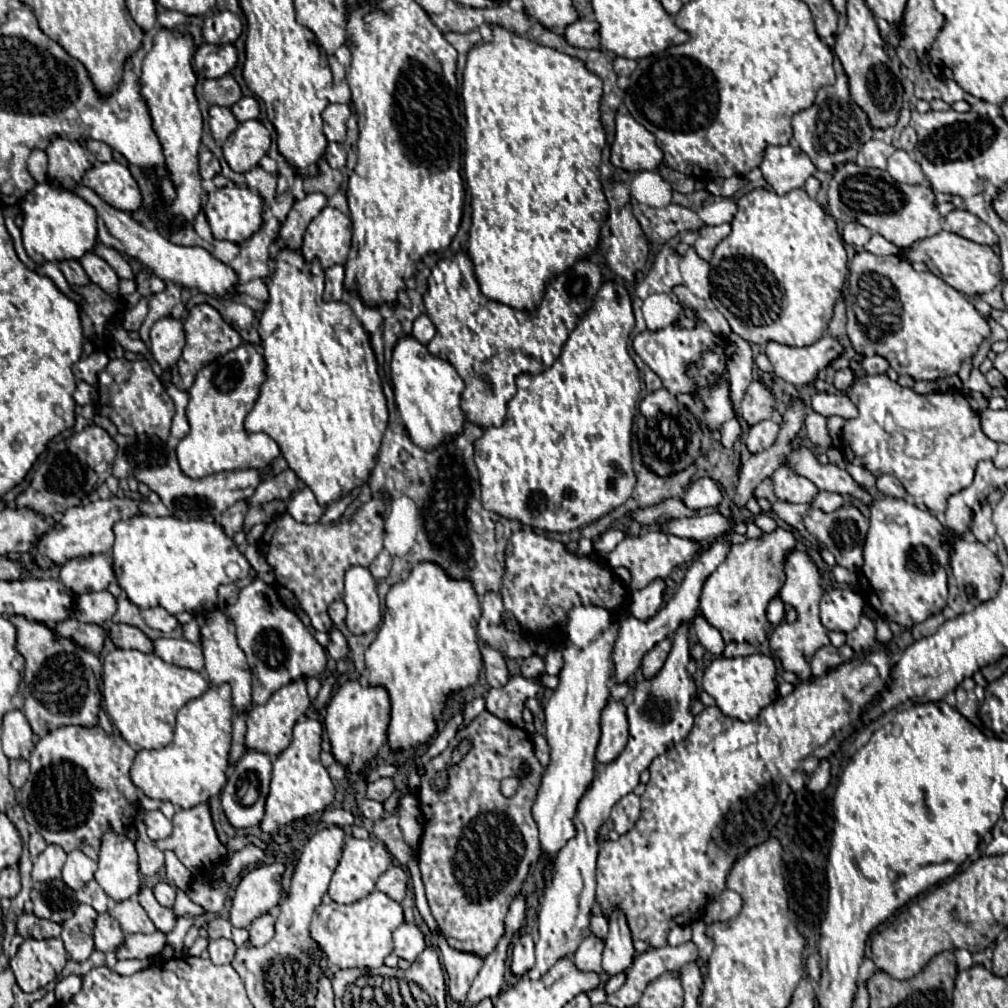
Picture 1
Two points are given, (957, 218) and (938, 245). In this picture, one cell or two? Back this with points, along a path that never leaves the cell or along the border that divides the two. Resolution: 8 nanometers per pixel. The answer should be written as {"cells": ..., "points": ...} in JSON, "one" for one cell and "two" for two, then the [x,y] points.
{"cells":"two","points":[[946,229],[949,232],[954,232],[956,233],[956,235],[961,235],[962,237],[965,237],[966,239],[973,241],[974,243],[992,246]]}

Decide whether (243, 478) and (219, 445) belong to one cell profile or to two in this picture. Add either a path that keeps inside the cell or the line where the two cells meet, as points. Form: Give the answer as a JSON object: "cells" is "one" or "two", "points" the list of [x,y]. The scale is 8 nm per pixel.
{"cells":"two","points":[[174,446],[182,471],[192,479],[201,479],[214,473],[238,469],[258,468],[268,470],[270,463],[281,454]]}

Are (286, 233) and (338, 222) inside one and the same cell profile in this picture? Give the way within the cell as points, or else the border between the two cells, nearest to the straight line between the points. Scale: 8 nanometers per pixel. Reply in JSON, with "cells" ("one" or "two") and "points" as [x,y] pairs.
{"cells":"two","points":[[300,249],[303,245],[308,225],[328,204]]}

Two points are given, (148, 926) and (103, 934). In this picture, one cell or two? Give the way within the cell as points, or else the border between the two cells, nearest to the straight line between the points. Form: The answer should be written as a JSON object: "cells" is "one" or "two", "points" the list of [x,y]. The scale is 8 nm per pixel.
{"cells":"two","points":[[107,912],[110,914],[110,917],[113,917],[114,919],[116,919],[116,921],[118,921],[120,927],[122,928],[123,934],[126,935]]}

